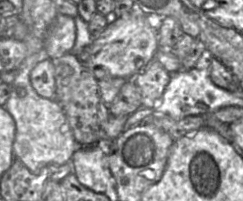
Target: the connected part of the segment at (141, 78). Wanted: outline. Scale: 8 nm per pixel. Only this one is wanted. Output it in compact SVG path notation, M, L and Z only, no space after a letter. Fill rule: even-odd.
M155 59L136 74L133 81L140 90L143 108L154 109L157 106L170 78L171 74Z

